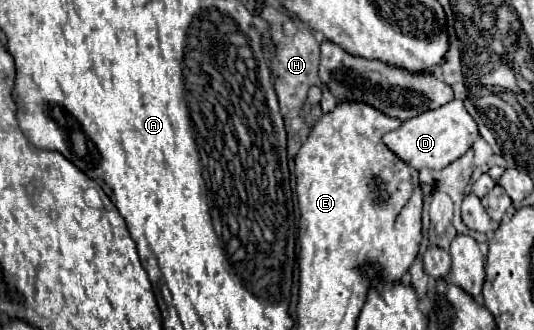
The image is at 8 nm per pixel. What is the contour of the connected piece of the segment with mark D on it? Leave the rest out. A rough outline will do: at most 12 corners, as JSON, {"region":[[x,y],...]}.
{"region":[[463,102],[427,110],[383,142],[417,170],[441,170],[479,138]]}

